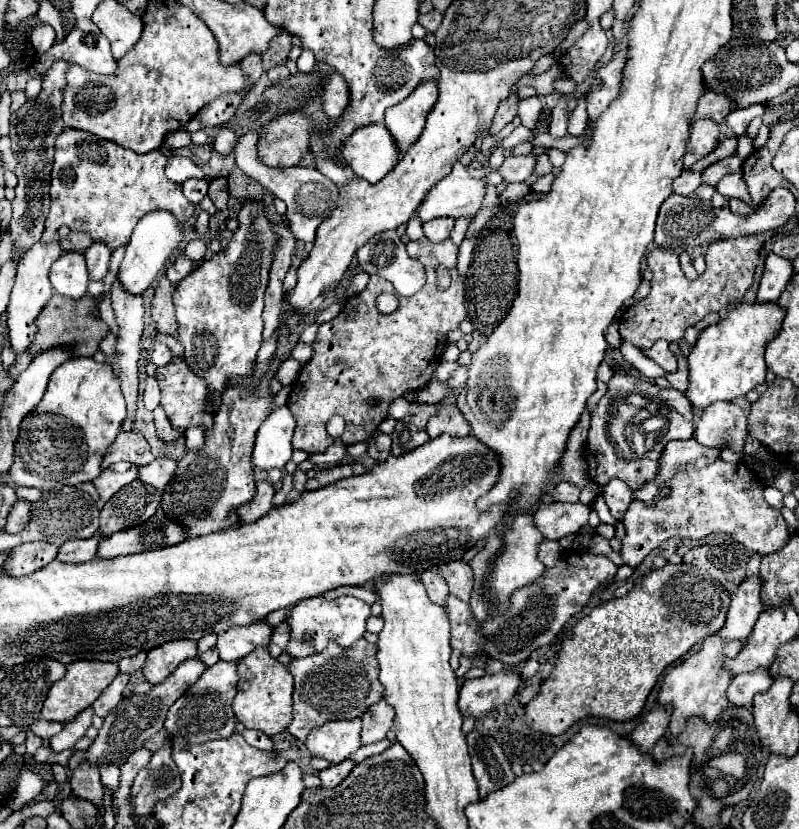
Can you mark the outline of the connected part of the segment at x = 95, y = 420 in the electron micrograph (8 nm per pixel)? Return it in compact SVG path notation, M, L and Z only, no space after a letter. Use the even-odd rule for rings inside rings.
M77 356L61 364L49 378L47 392L37 404L35 416L29 414L21 424L19 440L15 444L15 462L9 468L11 482L15 486L53 490L95 480L101 472L101 456L113 444L115 436L119 434L119 426L125 418L125 400L119 390L119 382L121 380L117 380L117 374L113 372L113 368L109 368L109 364L101 364L93 358Z

